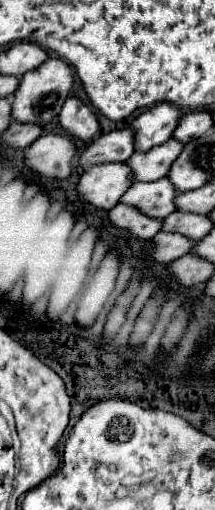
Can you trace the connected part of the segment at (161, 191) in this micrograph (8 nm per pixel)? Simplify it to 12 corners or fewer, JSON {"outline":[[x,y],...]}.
{"outline":[[169,178],[135,182],[123,196],[141,212],[165,218],[179,192]]}

